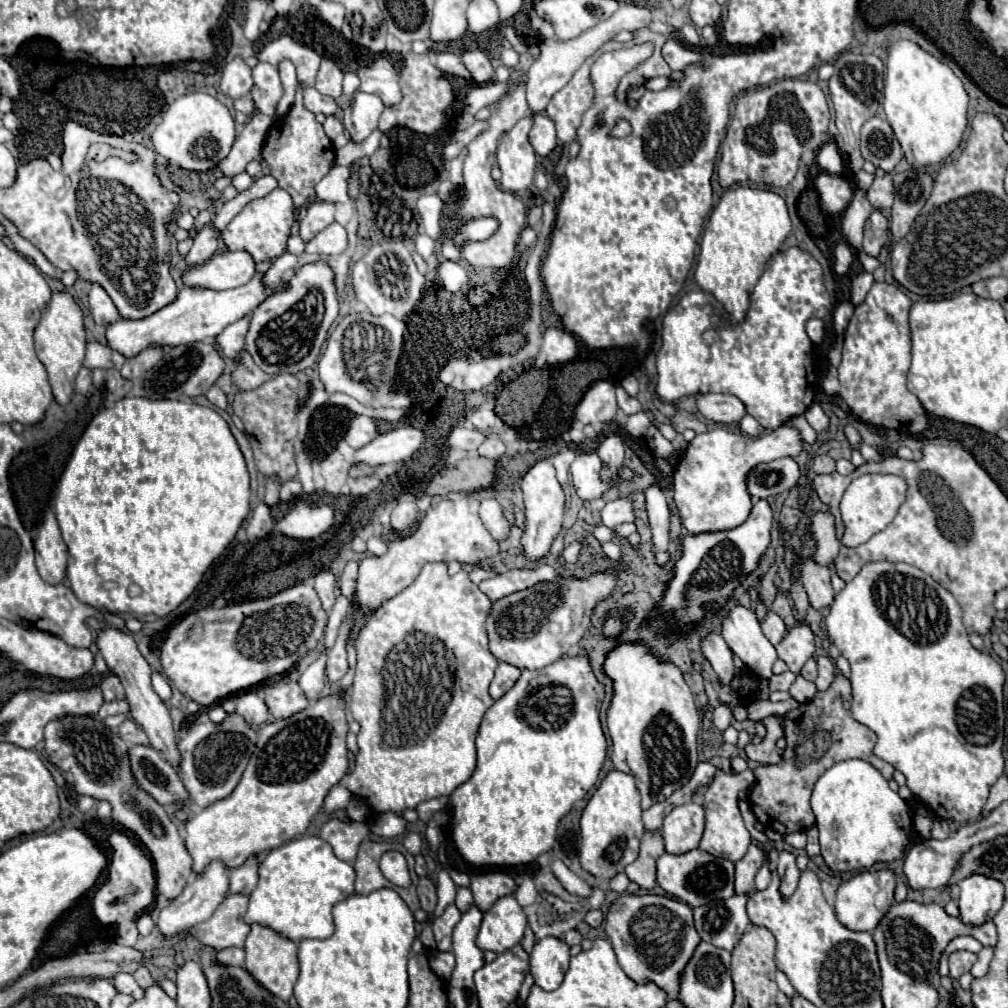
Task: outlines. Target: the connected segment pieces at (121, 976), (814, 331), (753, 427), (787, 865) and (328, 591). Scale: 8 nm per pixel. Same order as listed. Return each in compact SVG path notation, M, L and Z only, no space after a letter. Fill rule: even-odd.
M118 973L118 977L112 977L112 985L116 987L118 993L132 995L134 999L140 999L144 995L144 989L134 981L130 973Z
M810 319L806 323L806 333L812 339L812 343L820 343L824 337L824 323L820 319Z
M744 415L740 421L738 421L738 427L746 433L746 435L762 435L764 433L764 427L750 415Z
M780 851L780 859L778 859L778 875L782 879L782 885L780 885L780 891L784 897L790 897L798 885L798 877L800 877L800 871L796 867L796 857L792 851Z
M324 569L318 575L314 575L312 581L314 581L314 589L316 589L324 609L330 609L330 605L336 597L336 577L334 577L334 573L330 569ZM324 597L330 597L330 601L324 601Z

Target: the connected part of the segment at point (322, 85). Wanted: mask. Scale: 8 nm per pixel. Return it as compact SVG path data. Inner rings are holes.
M322 59L320 71L316 75L316 89L322 95L334 97L338 99L342 95L342 71L338 69L338 65L330 59Z

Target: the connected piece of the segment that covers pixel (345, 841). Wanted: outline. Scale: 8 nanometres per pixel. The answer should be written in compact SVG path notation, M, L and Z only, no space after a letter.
M330 819L320 827L320 837L332 845L338 859L344 859L348 863L354 863L358 845L368 835L370 835L368 825L356 821Z

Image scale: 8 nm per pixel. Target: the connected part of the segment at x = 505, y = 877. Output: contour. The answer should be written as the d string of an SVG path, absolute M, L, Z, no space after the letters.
M490 871L472 875L470 889L474 893L474 903L480 907L480 911L490 909L498 897L510 895L516 889L514 879L504 871Z

